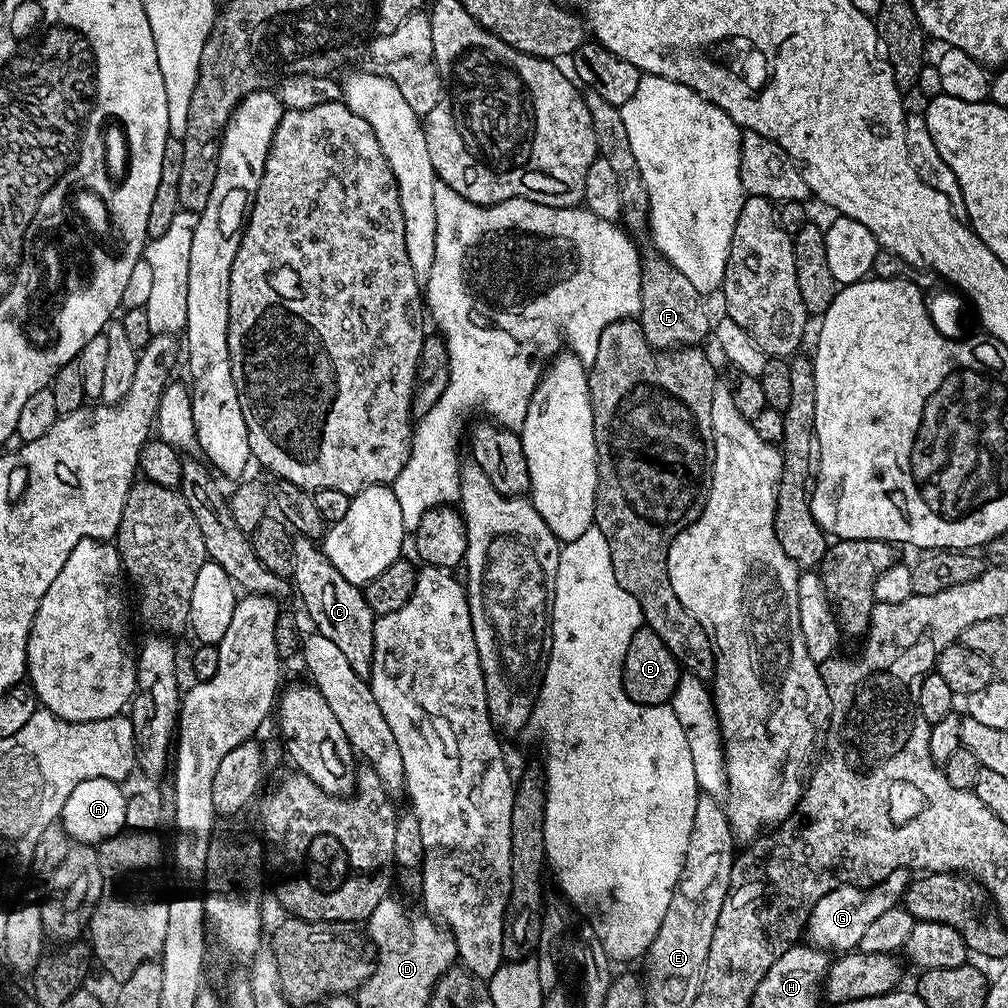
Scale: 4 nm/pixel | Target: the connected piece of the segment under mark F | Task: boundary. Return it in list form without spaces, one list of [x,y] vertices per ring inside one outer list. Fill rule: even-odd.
[[[655,258],[656,260],[648,260],[645,259],[643,261],[641,270],[640,270],[640,311],[638,313],[638,323],[640,328],[643,330],[644,337],[646,338],[646,342],[654,349],[657,350],[675,350],[678,348],[686,348],[689,346],[700,346],[705,342],[704,339],[709,339],[710,336],[710,320],[708,324],[708,312],[704,309],[704,304],[702,301],[702,293],[697,290],[696,285],[693,280],[690,278],[686,278],[686,274],[682,274],[678,271],[677,268],[673,264],[670,263],[669,260],[665,260],[663,258]]]

